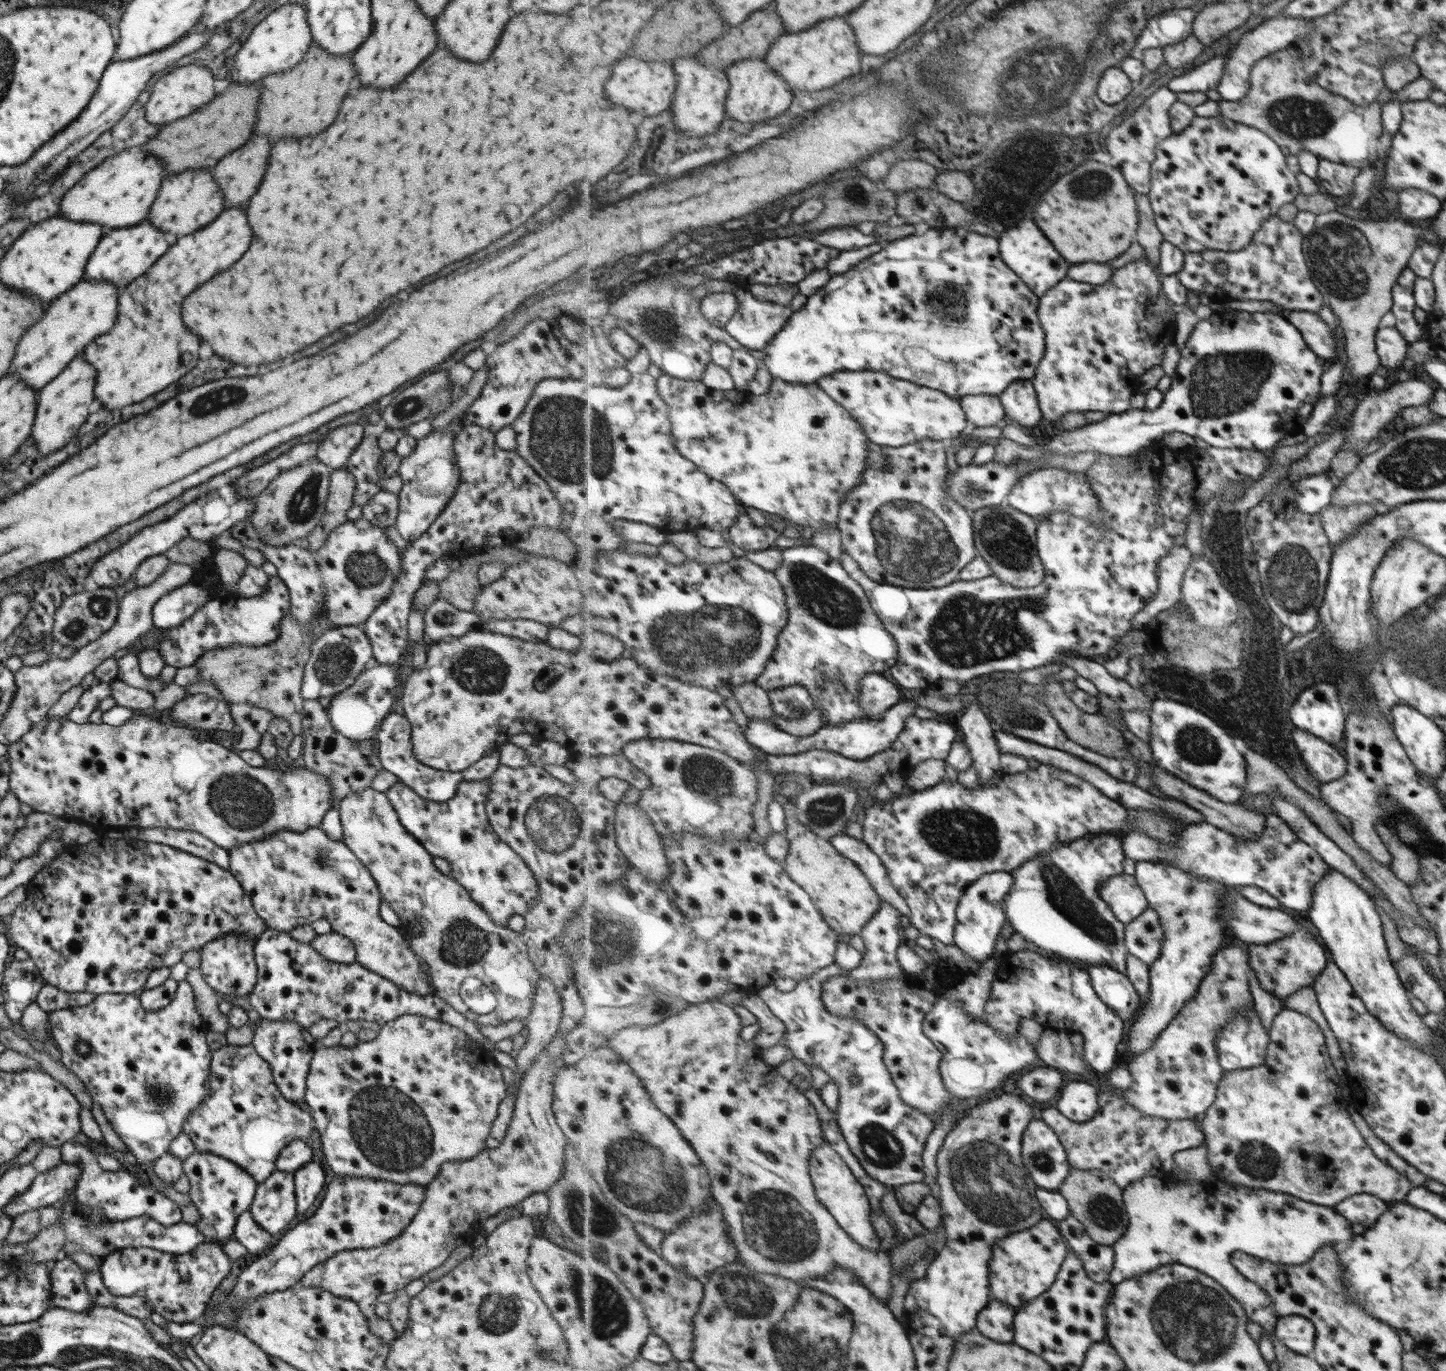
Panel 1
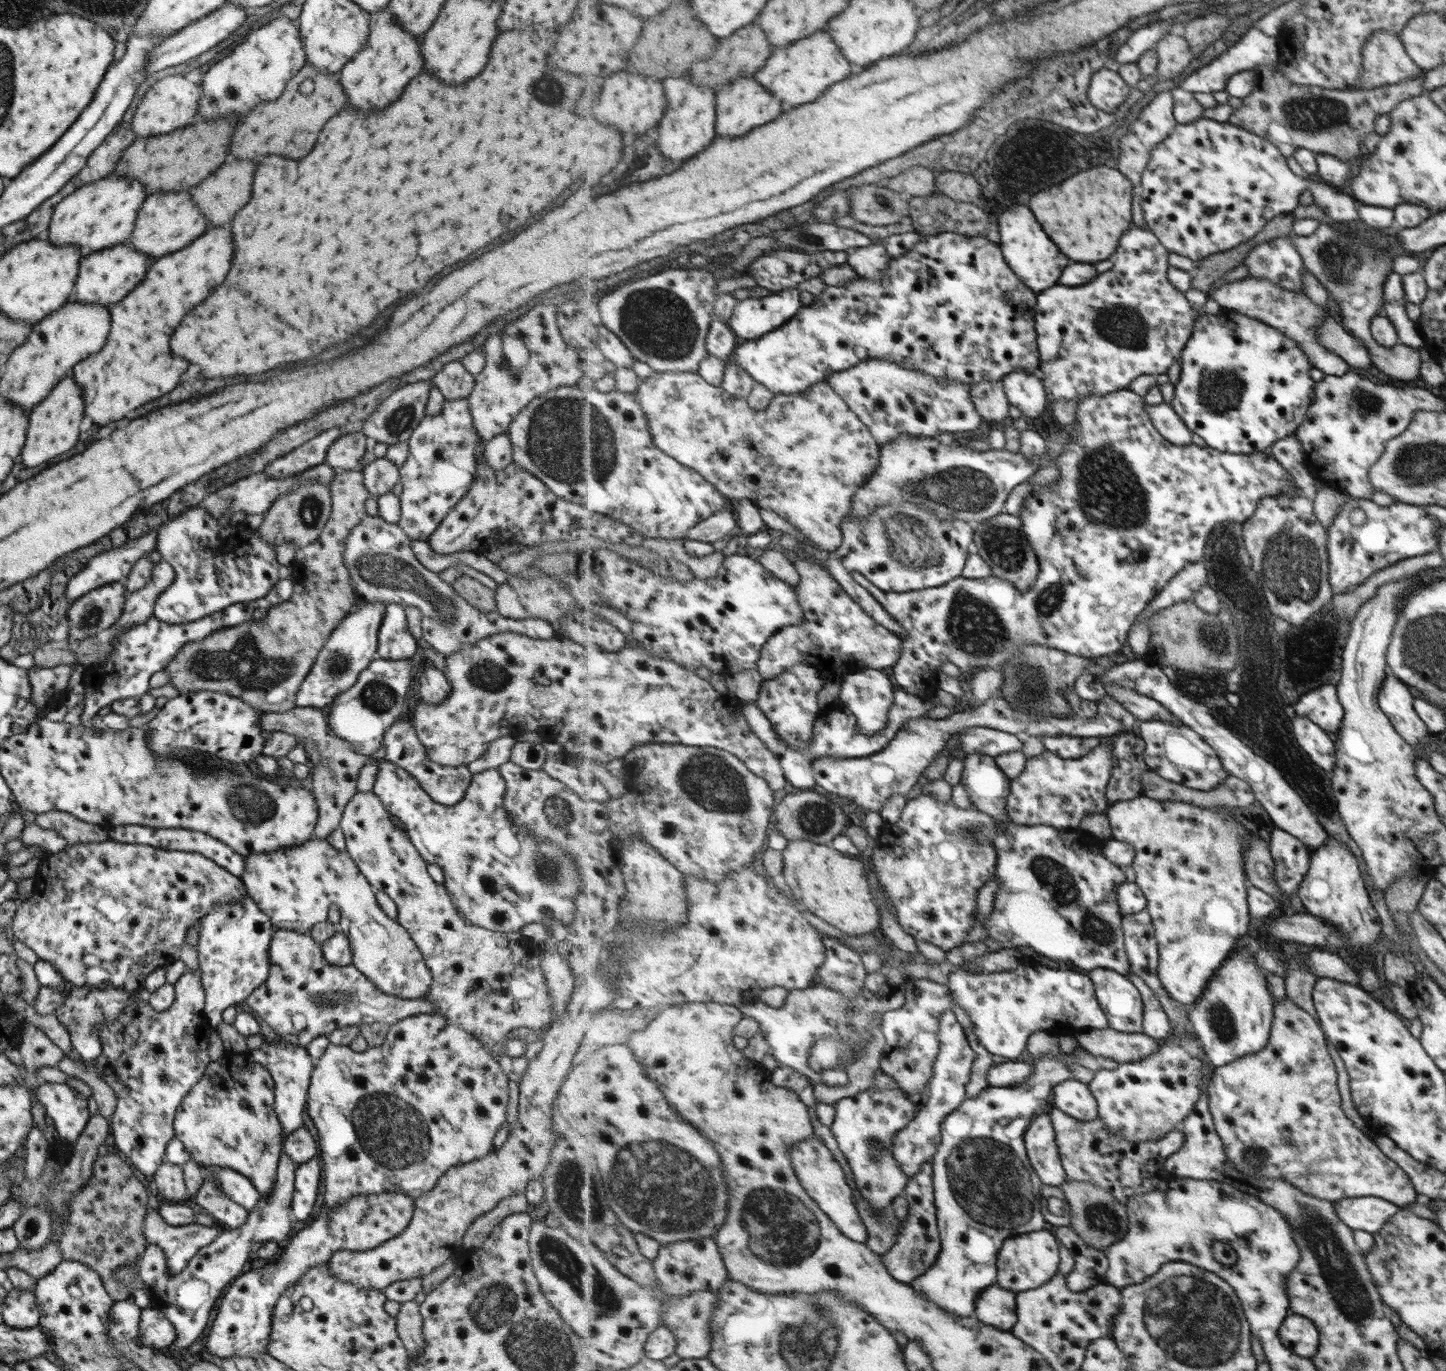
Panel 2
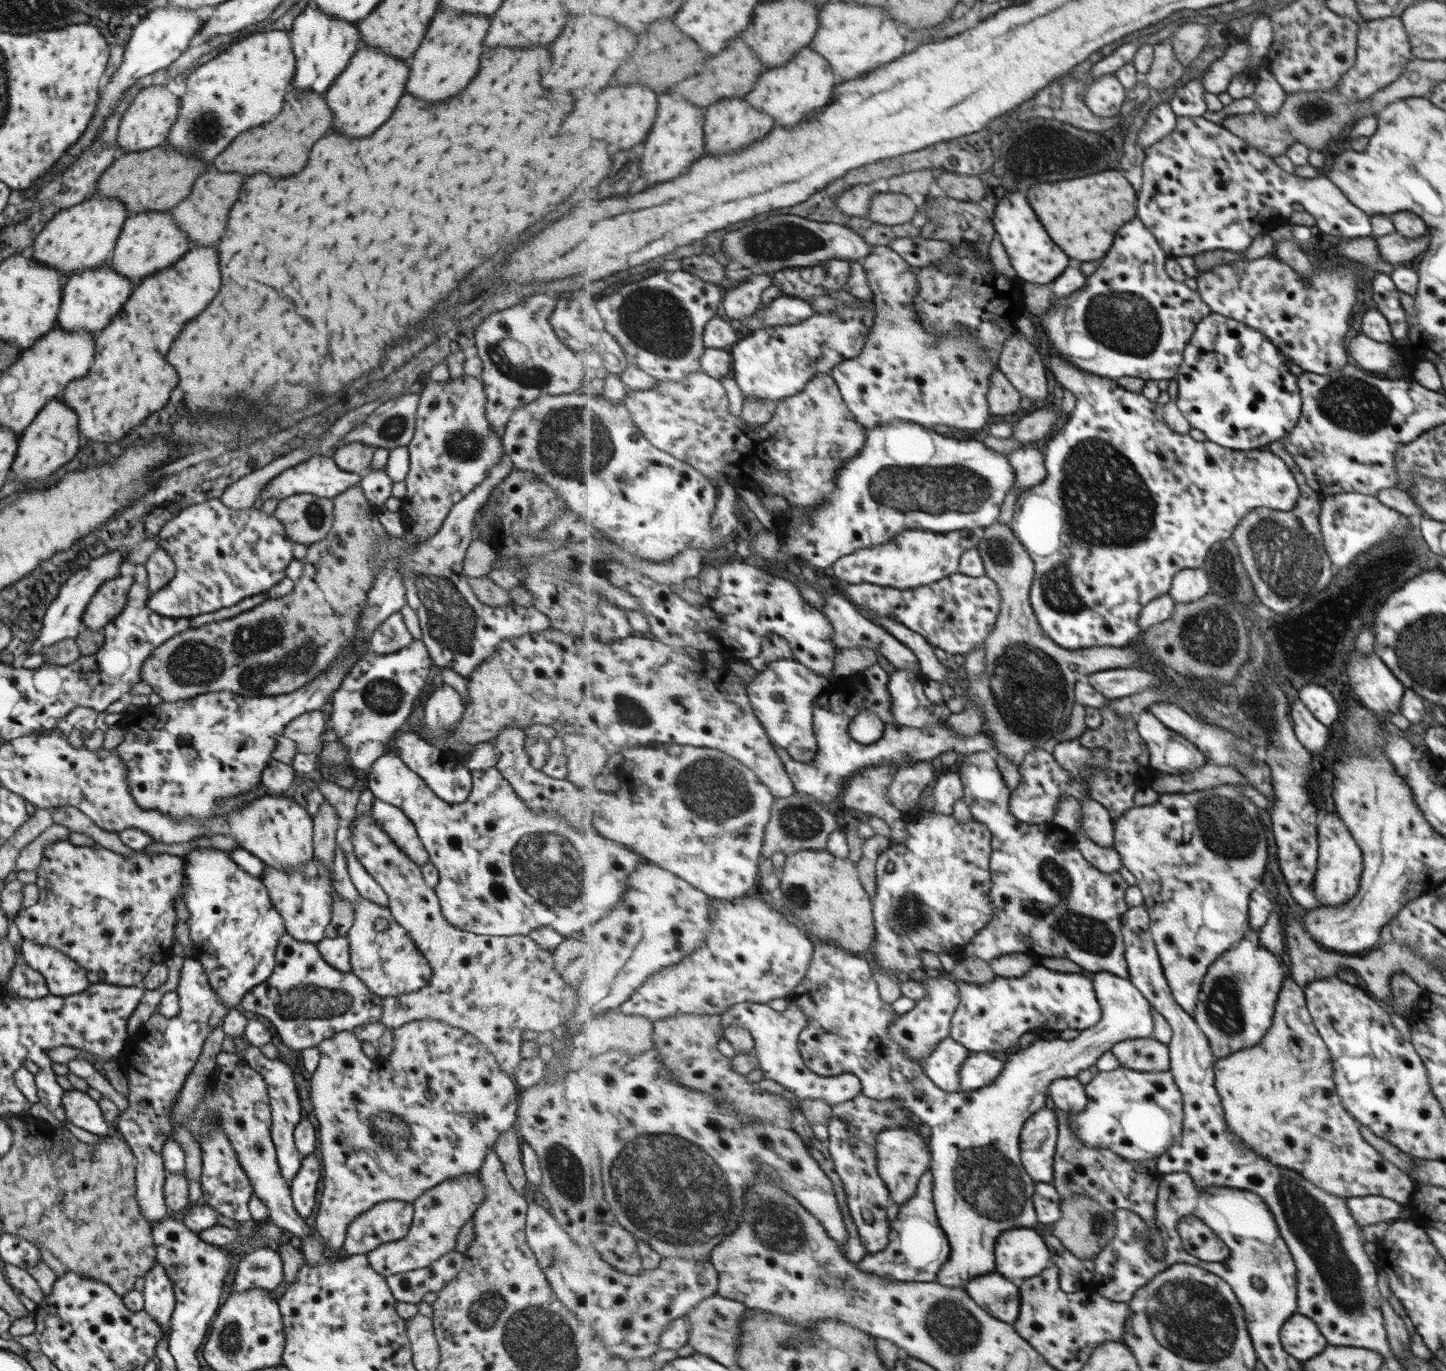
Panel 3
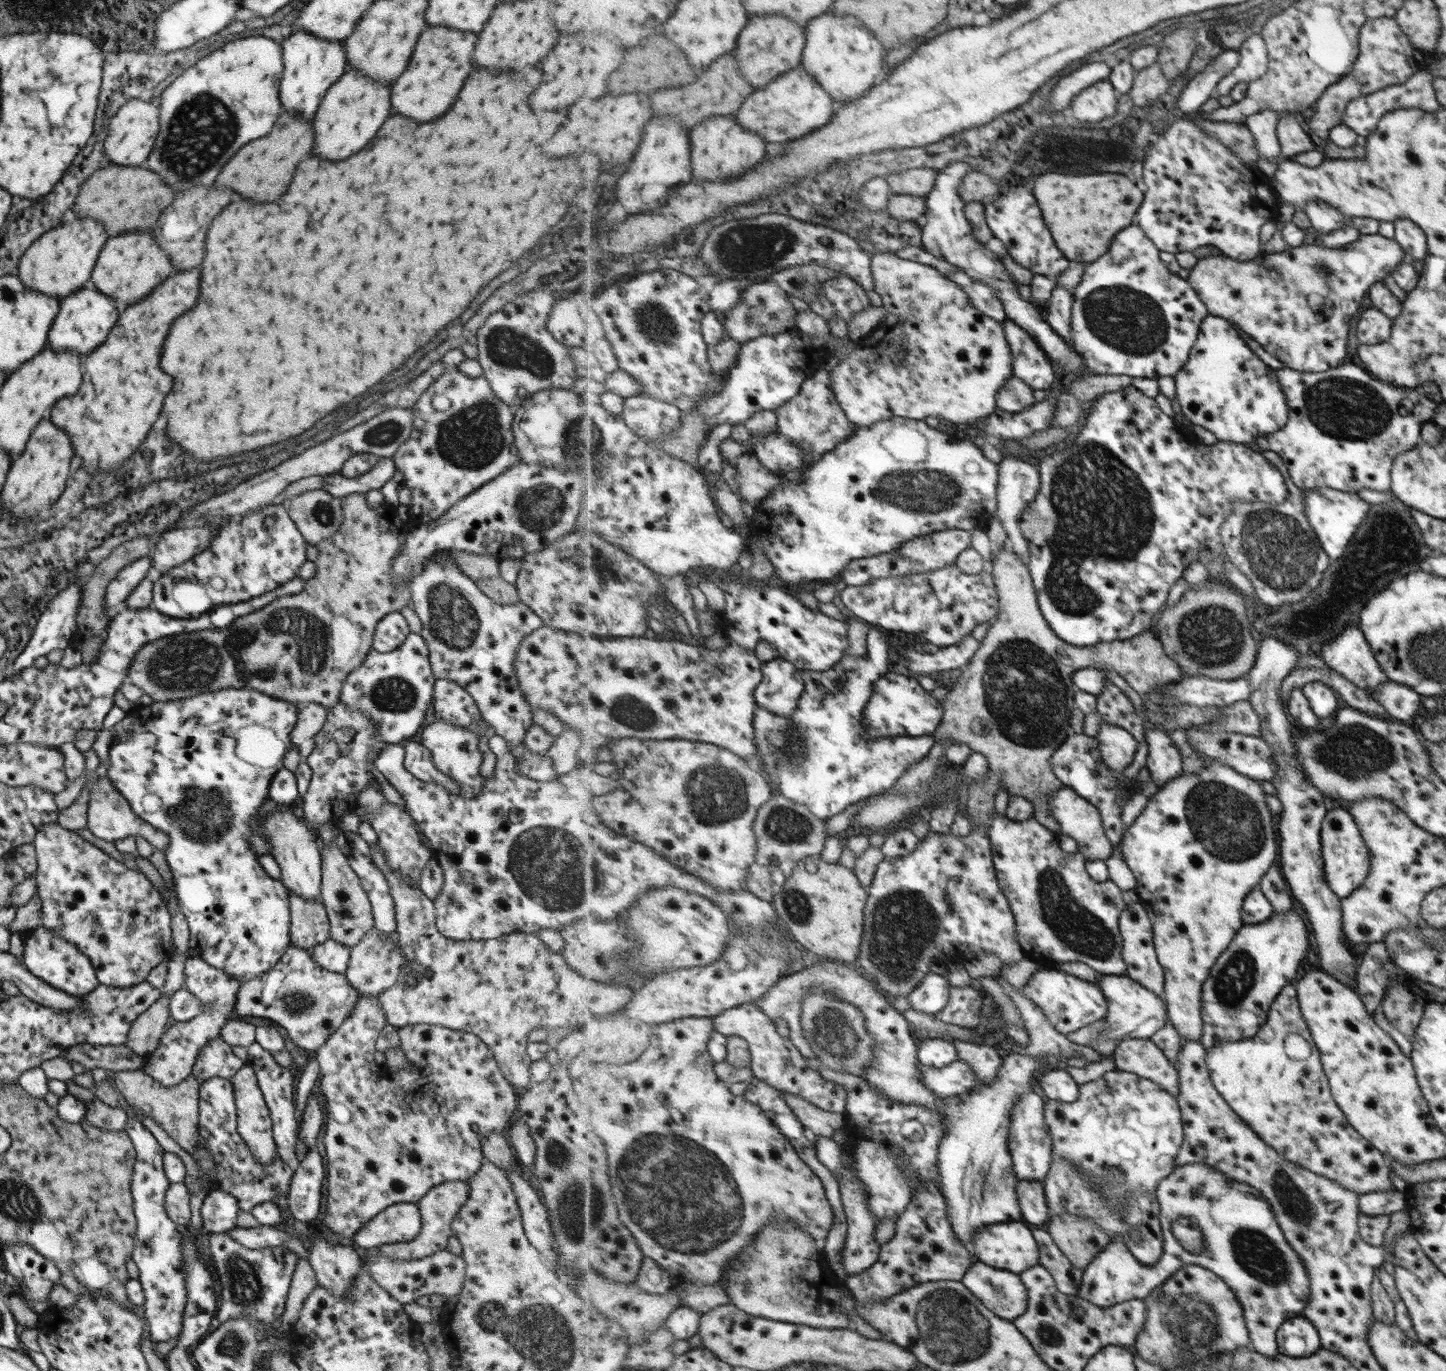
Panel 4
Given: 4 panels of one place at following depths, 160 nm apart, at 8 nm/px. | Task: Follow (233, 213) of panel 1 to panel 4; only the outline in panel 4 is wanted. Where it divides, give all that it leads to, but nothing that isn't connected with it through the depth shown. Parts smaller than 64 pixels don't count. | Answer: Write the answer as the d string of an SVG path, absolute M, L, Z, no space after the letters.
M199 266L185 269L171 275L151 289L151 292L140 301L121 308L117 321L107 337L91 354L82 357L82 378L79 389L71 396L59 399L51 406L47 415L52 425L67 433L71 440L71 450L81 458L83 466L91 474L93 470L111 470L119 466L131 452L141 444L151 424L161 412L163 396L171 390L171 378L159 368L159 354L163 348L163 338L167 336L169 324L189 310L199 294Z

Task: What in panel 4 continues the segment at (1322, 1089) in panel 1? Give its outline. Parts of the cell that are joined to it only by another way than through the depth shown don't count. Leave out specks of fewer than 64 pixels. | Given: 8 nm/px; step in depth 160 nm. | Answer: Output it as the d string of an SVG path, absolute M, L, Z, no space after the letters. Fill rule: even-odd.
M1286 984L1281 990L1283 994L1279 994L1279 1002L1270 1006L1271 1014L1267 1013L1267 1022L1262 1024L1263 1030L1259 1030L1259 1034L1255 1033L1255 1038L1239 1042L1220 1042L1208 1049L1207 1064L1214 1085L1260 1140L1273 1147L1283 1158L1333 1182L1341 1183L1347 1190L1360 1195L1389 1190L1393 1186L1389 1179L1388 1160L1375 1147L1369 1146L1366 1139L1350 1125L1346 1115L1334 1101L1329 1080L1322 1070L1321 1055L1312 1043L1310 1029L1302 1017L1298 998L1295 998L1295 988ZM1289 1034L1299 1034L1310 1045L1311 1053L1305 1060L1291 1060L1285 1056L1283 1040Z

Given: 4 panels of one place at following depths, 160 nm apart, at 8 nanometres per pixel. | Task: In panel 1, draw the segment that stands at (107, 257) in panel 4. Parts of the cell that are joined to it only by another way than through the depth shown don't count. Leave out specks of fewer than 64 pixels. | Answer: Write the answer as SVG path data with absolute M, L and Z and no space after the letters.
M187 169L163 176L157 196L148 210L147 221L164 233L177 236L194 233L195 229L202 229L209 224L224 209L224 198L211 169Z

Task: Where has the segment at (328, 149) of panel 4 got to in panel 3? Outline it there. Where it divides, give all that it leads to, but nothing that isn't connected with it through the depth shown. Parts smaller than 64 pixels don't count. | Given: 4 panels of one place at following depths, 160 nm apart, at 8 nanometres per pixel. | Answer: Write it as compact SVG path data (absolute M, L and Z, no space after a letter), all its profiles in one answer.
M359 46L348 60L347 66L323 93L326 105L331 108L335 118L333 128L345 136L361 138L381 126L391 116L405 88L409 72L407 64L408 62L390 57L375 47Z

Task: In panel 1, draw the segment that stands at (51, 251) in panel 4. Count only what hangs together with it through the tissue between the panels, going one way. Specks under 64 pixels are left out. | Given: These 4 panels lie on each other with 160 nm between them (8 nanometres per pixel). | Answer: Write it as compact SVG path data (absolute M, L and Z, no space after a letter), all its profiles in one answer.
M140 146L123 148L117 154L107 156L99 164L96 164L88 173L85 173L63 196L60 202L58 214L70 221L83 221L99 225L102 234L109 230L129 228L147 220L148 210L157 196L164 166L157 157L152 157Z

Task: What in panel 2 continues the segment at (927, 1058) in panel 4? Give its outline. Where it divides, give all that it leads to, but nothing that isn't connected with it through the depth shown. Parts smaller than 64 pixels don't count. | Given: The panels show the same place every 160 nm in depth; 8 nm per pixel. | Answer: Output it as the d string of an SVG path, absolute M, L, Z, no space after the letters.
M953 1010L947 1011L940 1018L938 1039L940 1053L934 1064L934 1078L928 1085L923 1105L914 1120L900 1130L895 1139L895 1158L910 1178L922 1169L924 1162L933 1160L934 1154L938 1152L938 1146L942 1144L943 1121L967 1099L965 1088L971 1082L971 1072L978 1057L978 1052L971 1046L967 1033Z

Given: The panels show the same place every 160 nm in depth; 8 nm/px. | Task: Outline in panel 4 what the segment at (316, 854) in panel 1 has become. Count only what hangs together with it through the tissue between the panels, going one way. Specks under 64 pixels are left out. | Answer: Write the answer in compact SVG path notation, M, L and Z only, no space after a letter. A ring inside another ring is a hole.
M288 891L290 944L309 950L312 946L328 939L328 918L319 899L301 898ZM374 927L365 932L363 938L349 949L348 965L344 975L358 993L372 994L376 997L390 986L395 986L396 982L412 984L416 981L416 976L412 975L412 970L408 967L408 960L395 942L395 935L391 940L383 942Z

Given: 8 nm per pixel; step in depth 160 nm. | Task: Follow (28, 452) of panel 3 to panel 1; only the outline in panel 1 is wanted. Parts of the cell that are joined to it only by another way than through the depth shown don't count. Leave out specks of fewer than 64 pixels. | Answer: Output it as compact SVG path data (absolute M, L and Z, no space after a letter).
M81 355L73 357L55 379L47 382L43 389L36 392L36 409L30 435L35 442L37 452L53 454L70 442L75 431L83 424L89 412L89 404L93 402L93 385L95 385L95 367L90 365Z

